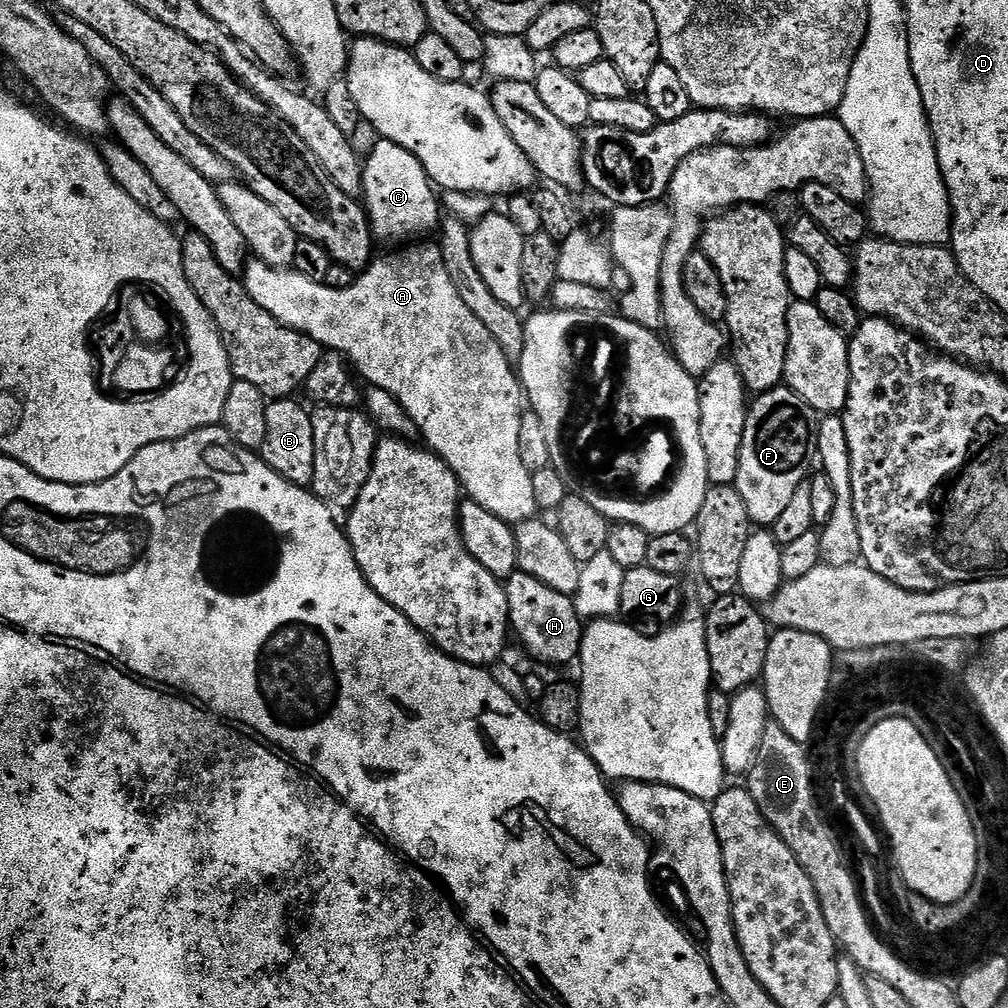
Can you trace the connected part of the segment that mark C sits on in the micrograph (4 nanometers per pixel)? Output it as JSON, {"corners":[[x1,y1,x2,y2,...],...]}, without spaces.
{"corners":[[383,138,377,141,371,145,363,161,362,200,373,237,377,241,388,240,388,246,394,248,433,233,439,227,442,206,428,172,417,156,410,154,401,144]]}

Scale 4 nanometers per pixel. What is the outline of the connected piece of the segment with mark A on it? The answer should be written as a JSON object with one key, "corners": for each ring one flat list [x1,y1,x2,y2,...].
{"corners":[[416,242,411,246,389,251,389,256,384,256,381,260,373,259,368,267,353,279,348,289,331,289,324,283,310,282,310,278,302,278,302,274,297,272,271,268,269,264,263,264,255,258,249,259,245,263,242,283,248,289,248,296,254,298,254,302,258,302,258,306,262,306,262,310,266,310,276,321,285,324,288,328,305,332,310,338,314,338,314,342,320,344,321,349,343,356,345,361,358,373,361,381,369,380,367,383,371,387,386,390,386,394,394,397,402,406,402,410,406,410,406,414,414,422,419,439,424,439,425,441,421,441,444,460,446,466,450,466,452,473,459,478,461,489,466,493,467,499,478,502,478,506,486,506,486,510,490,510,490,514,515,526,522,523,523,520,533,519,538,512,534,502,532,473,526,470,526,466,522,466,522,458,518,455,518,426,522,409,526,404,520,377,513,361,506,358,502,346,498,346,498,342,494,342,490,330,486,330,486,326,482,326,482,322,478,322,478,318,474,318,474,314,470,314,466,302,462,302,462,298,458,298,458,290,454,290,454,282,450,282,450,274,446,274,446,262,442,262,439,247,435,243,424,243,428,242]]}

